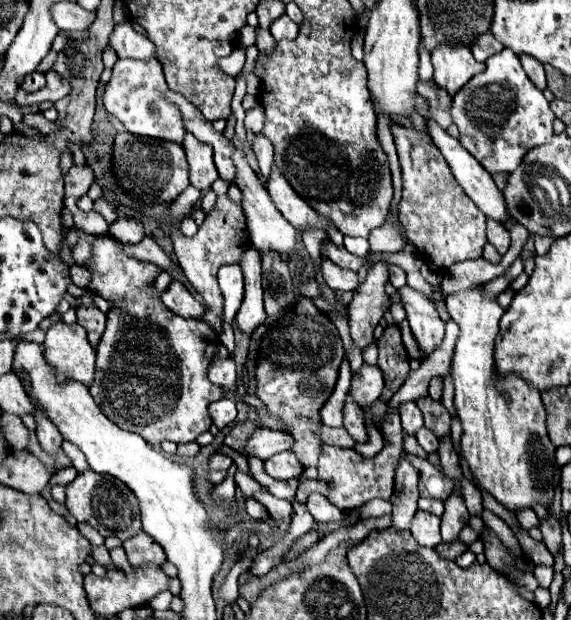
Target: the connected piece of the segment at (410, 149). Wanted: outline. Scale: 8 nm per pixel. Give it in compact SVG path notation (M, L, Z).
M392 123L392 135L402 167L402 201L400 201L400 221L408 231L410 243L426 257L432 267L448 269L456 261L478 259L486 243L486 217L468 199L464 189L452 179L448 163L440 155L438 147L428 139L428 133L418 129Z

